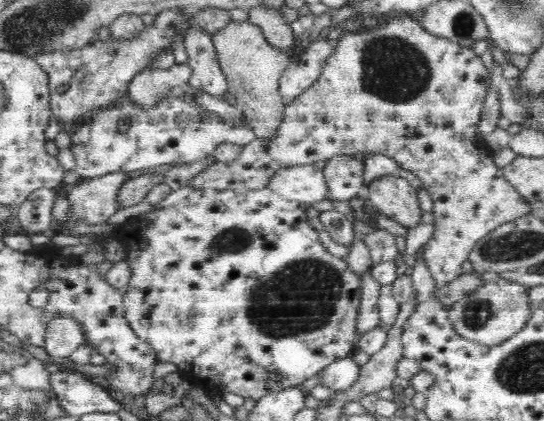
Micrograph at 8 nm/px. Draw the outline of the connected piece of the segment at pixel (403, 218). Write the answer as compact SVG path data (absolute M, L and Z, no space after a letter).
M391 174L378 176L365 184L363 192L367 203L384 216L406 228L419 225L422 212L418 205L416 188L406 179Z

